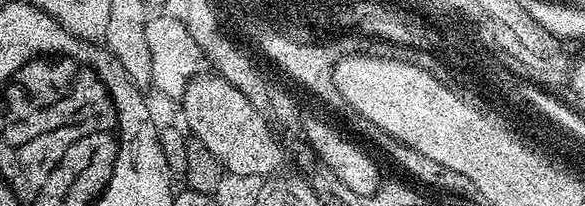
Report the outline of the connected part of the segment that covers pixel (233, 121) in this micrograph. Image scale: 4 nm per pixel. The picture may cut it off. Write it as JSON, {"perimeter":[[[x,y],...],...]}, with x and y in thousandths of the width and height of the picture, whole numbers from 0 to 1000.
{"perimeter":[[[340,364],[320,408],[308,485],[311,568],[330,670],[349,694],[356,733],[368,752],[388,845],[436,869],[474,845],[484,811],[485,733],[453,592],[456,563],[431,510],[379,369]]]}

